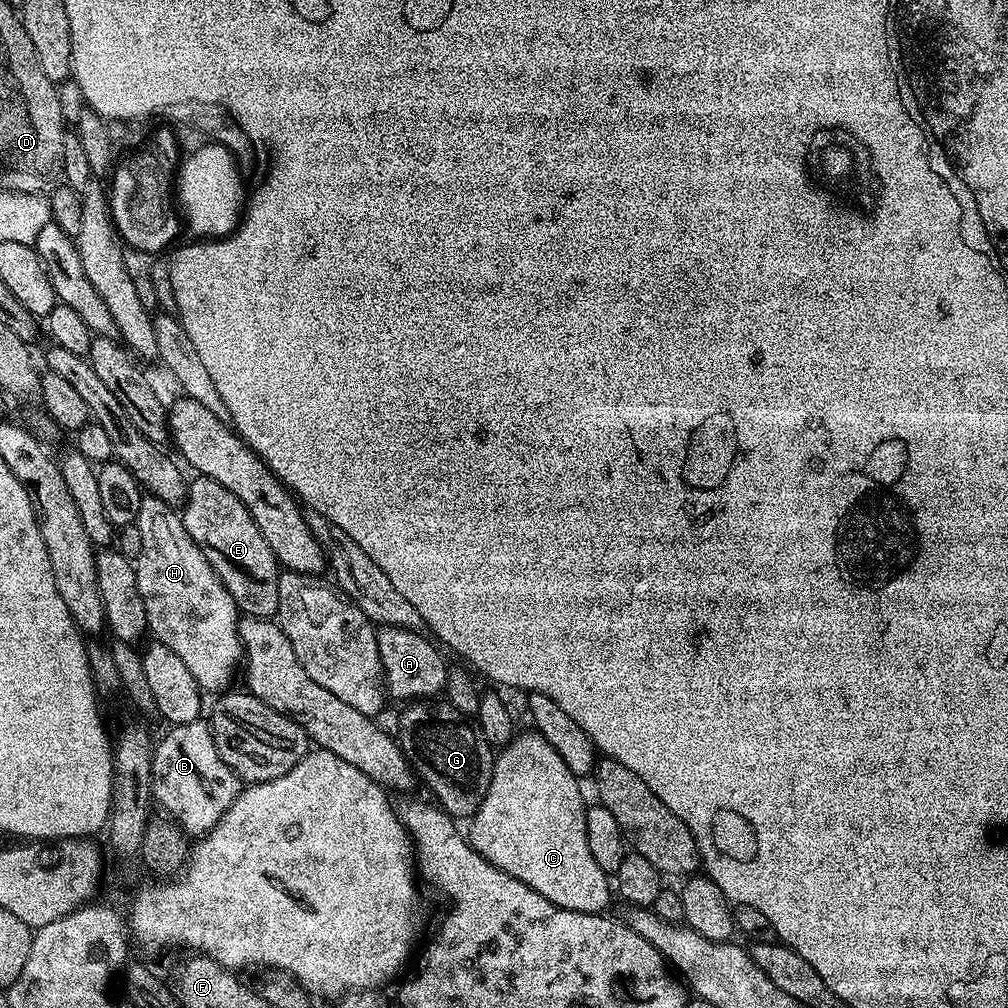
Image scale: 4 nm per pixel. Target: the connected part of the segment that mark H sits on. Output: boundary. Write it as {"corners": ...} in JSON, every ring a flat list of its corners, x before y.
{"corners":[[151,494,141,495,135,525,142,534,142,550,134,563,138,594,142,594,142,606,146,606,148,632,182,658,205,693,227,693,233,687,232,679,237,679,244,654,240,644,242,613,230,590,222,586,206,554,186,534,181,513,173,505]]}

